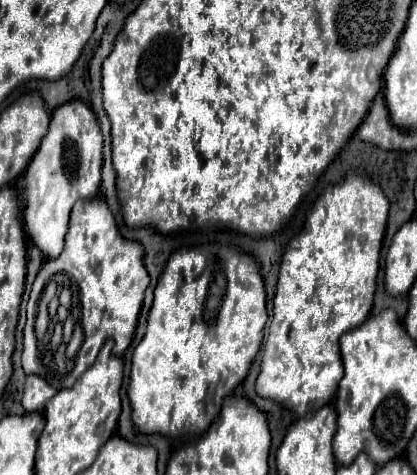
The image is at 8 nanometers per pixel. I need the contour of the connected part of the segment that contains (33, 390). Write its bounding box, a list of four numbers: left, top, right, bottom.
[22,375,56,413]

